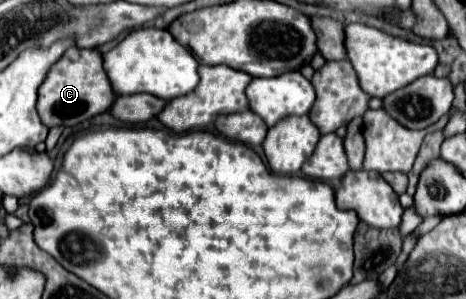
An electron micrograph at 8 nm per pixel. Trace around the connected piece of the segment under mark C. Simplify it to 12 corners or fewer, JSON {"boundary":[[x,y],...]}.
{"boundary":[[70,47],[38,89],[46,127],[74,127],[116,95],[96,49]]}

